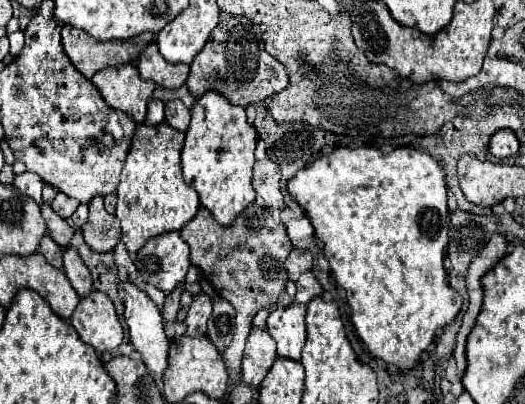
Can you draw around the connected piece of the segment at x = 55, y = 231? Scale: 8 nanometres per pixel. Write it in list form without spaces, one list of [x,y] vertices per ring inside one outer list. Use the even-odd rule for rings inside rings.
[[[46,203],[42,205],[42,217],[46,219],[50,237],[52,237],[60,247],[66,249],[66,247],[70,245],[70,239],[72,239],[72,235],[74,235],[74,229],[68,225],[66,219],[58,217],[58,215],[50,209],[50,205],[46,205]]]

